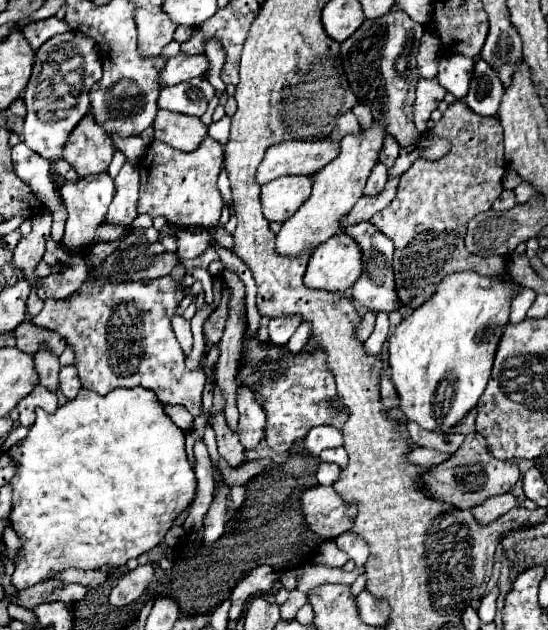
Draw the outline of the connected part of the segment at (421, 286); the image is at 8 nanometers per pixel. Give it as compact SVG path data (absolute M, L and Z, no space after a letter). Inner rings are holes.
M458 100L448 106L440 122L436 122L430 132L452 140L450 154L436 162L428 162L424 158L416 160L400 176L396 198L370 218L370 222L394 242L394 258L402 260L394 264L398 298L402 306L412 310L434 294L436 284L446 274L462 270L476 270L490 278L506 274L504 258L472 256L464 246L468 220L478 212L490 210L492 202L504 190L502 176L506 172L506 160L498 118L484 118ZM410 260L418 260L414 262L418 264L416 270L410 266Z

